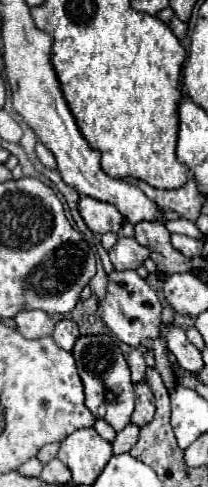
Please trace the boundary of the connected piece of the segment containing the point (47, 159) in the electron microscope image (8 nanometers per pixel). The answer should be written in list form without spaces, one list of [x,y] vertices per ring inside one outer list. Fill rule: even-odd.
[[[38,142],[36,144],[36,156],[38,156],[38,160],[46,166],[46,168],[50,168],[50,170],[56,170],[56,160],[54,160],[54,154],[42,144],[42,142]]]

